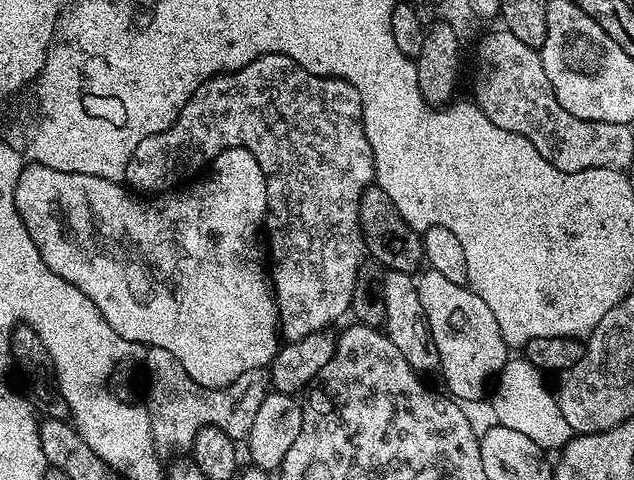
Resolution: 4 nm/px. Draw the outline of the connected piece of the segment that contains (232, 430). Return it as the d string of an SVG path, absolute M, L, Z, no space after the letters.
M149 347L143 353L142 371L148 374L146 410L150 417L152 442L161 452L187 452L196 440L198 429L203 427L217 427L232 439L247 440L250 425L254 425L254 417L258 414L258 405L262 405L266 394L263 370L242 373L242 377L225 387L203 387L193 381L186 369L182 369L174 353L166 353L161 347Z

